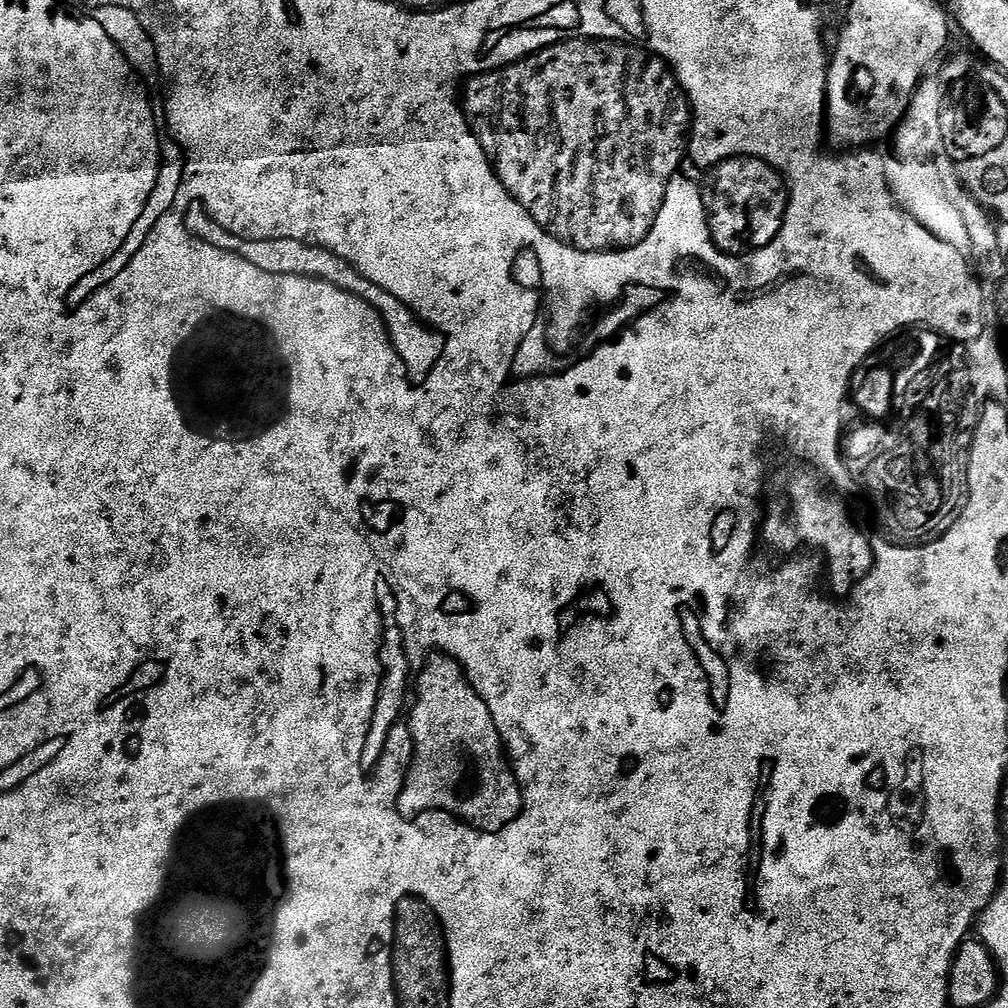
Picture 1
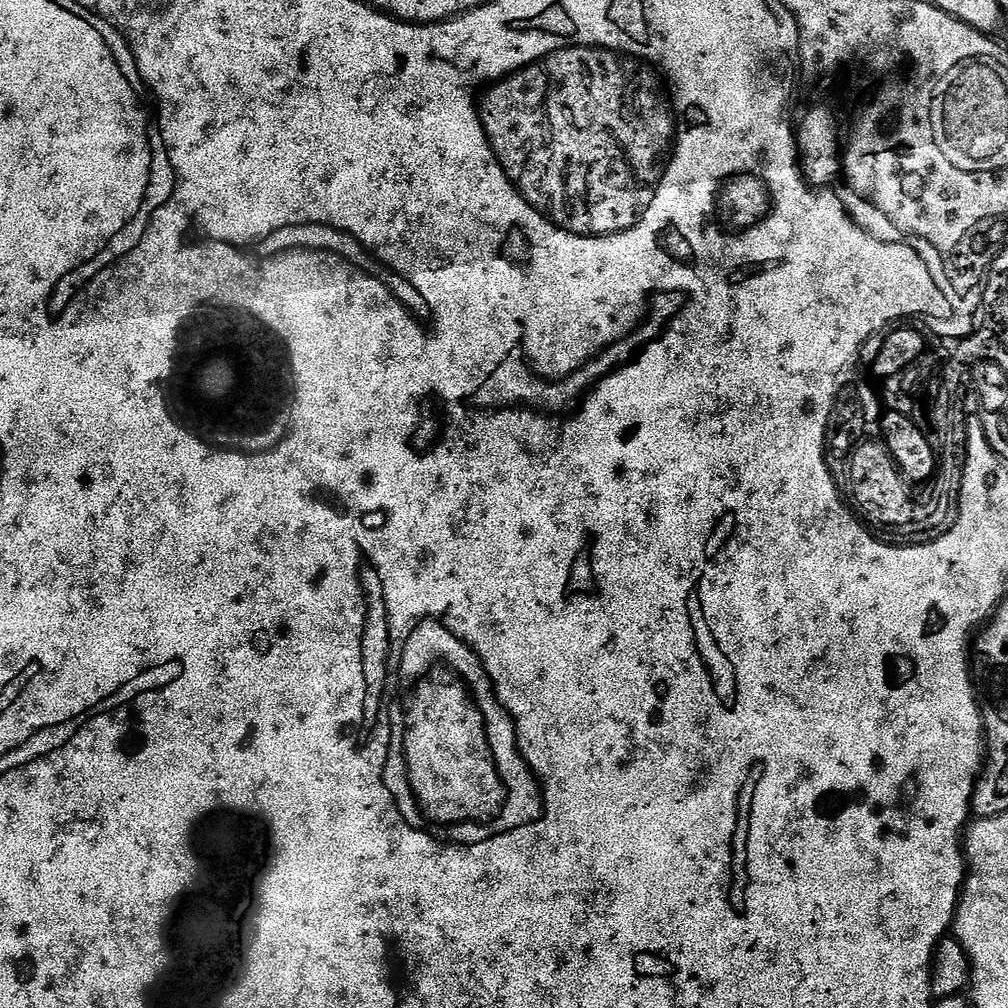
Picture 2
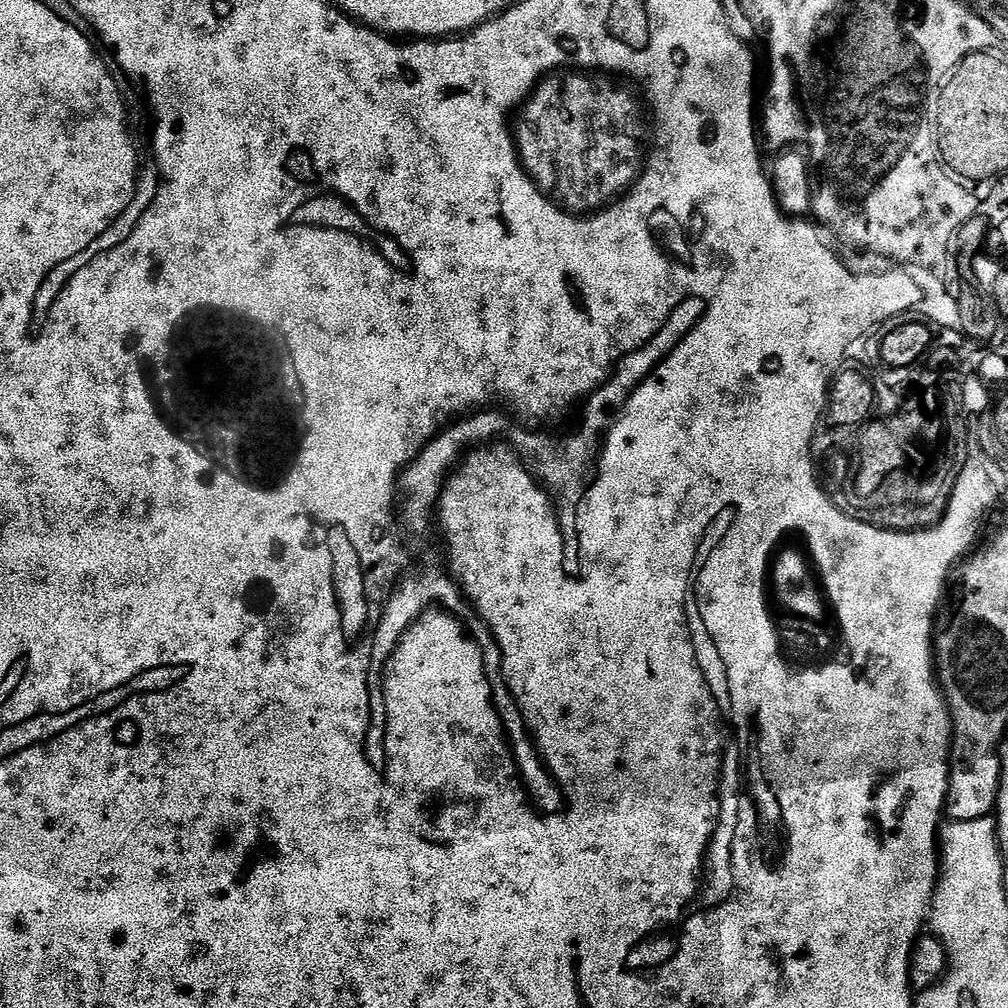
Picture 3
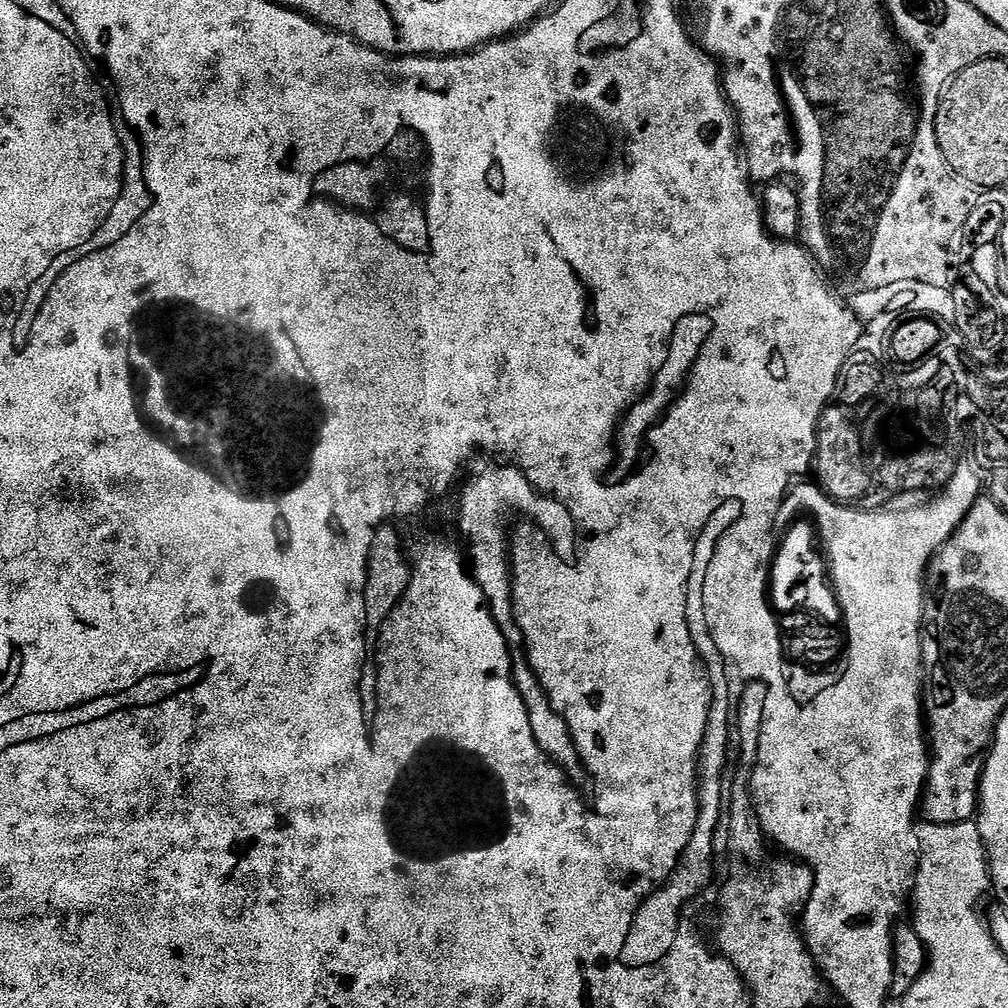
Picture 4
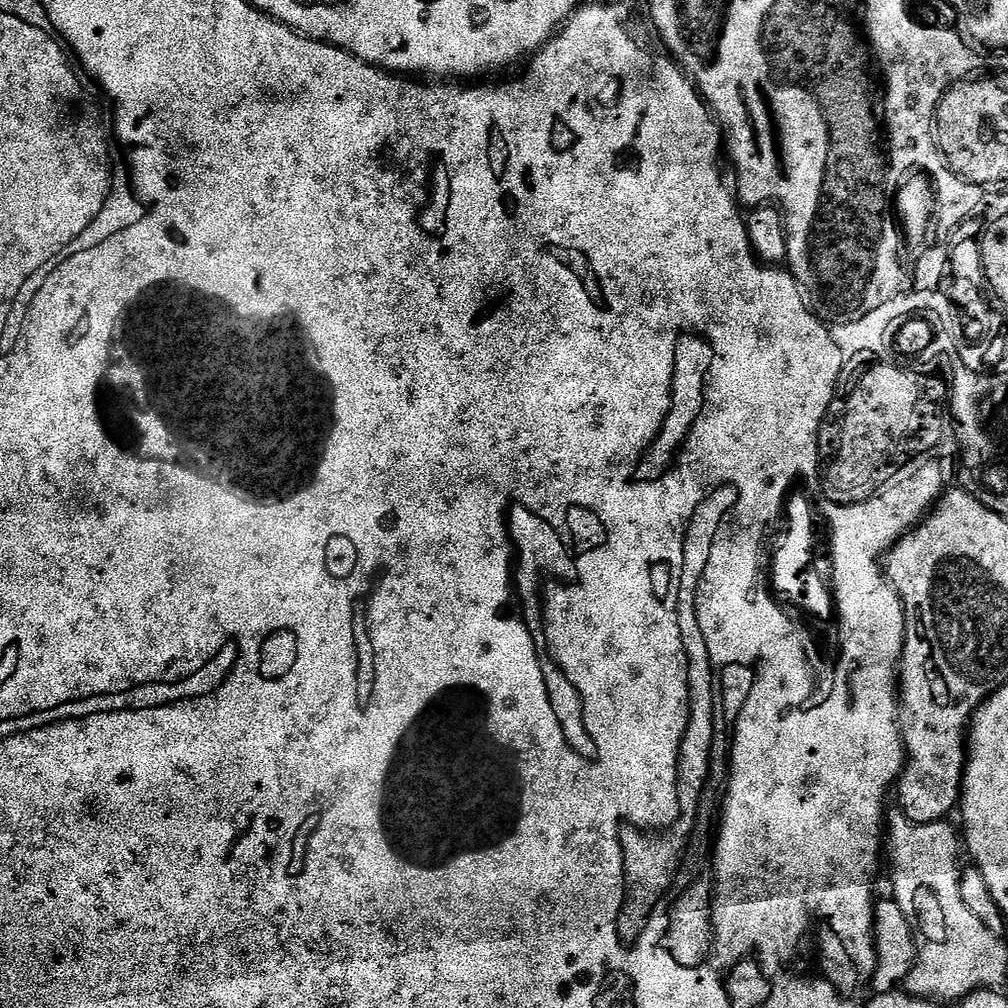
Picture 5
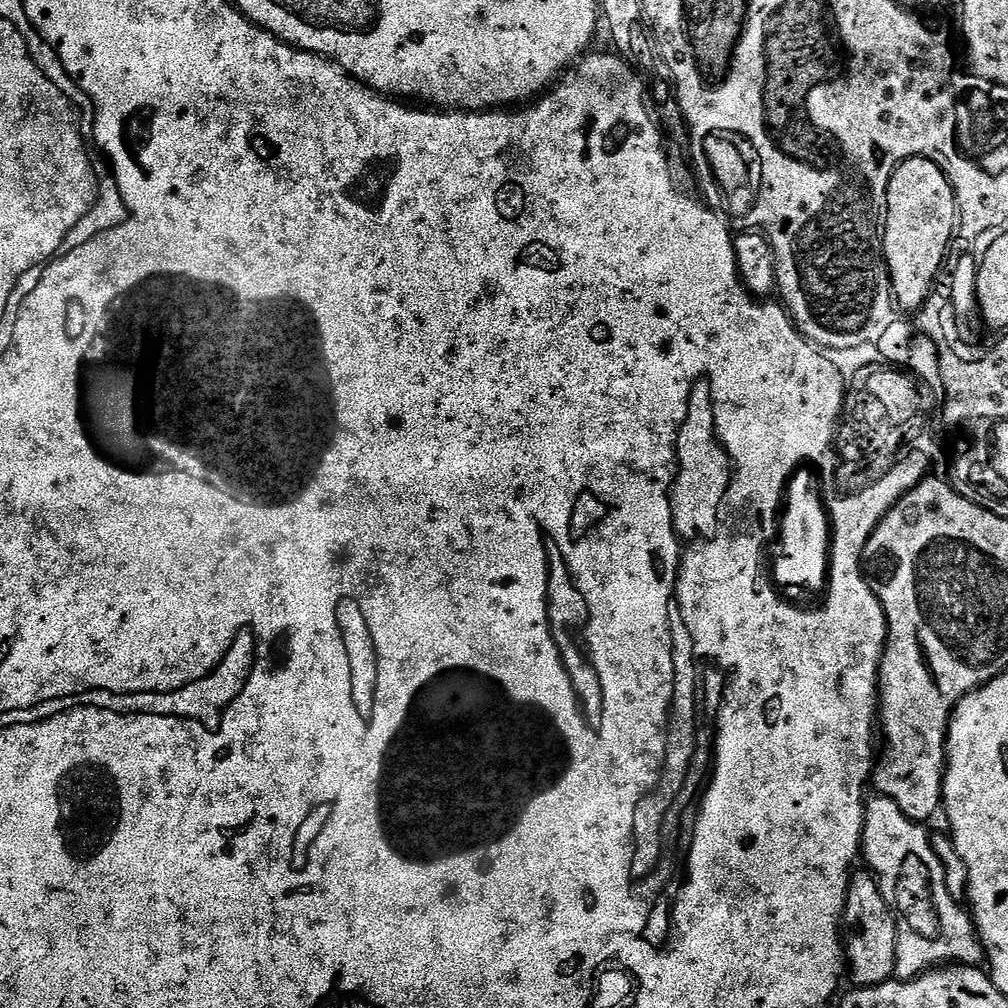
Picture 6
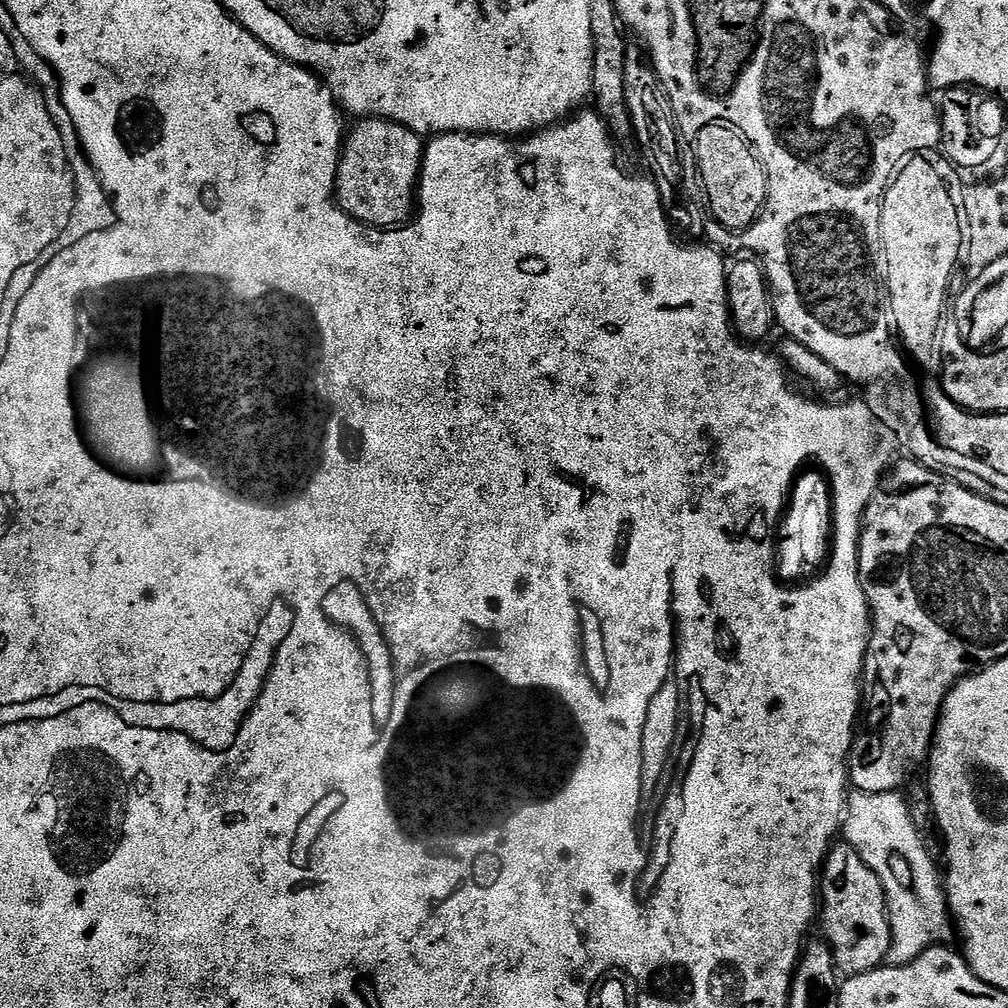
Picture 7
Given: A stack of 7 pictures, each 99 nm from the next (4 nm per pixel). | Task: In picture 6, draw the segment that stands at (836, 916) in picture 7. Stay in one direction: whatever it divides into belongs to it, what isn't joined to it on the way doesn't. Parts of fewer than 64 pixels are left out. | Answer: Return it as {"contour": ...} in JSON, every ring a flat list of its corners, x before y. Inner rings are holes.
{"contour":[[857,871,848,881,848,897,844,903,842,939,846,968,852,972,856,988,869,988,884,984,896,974,896,941,898,939,898,917,888,907,886,898,880,892,880,885,871,871]]}

